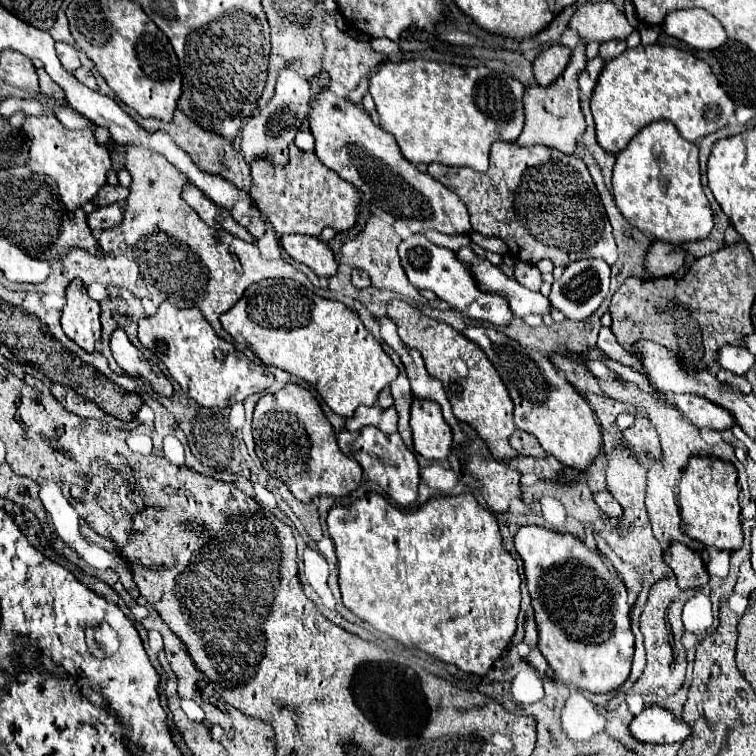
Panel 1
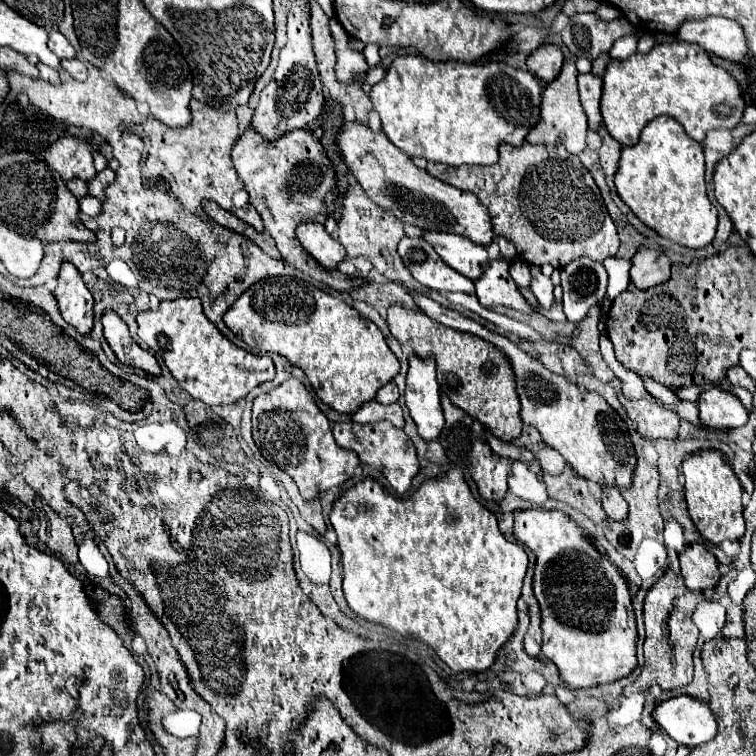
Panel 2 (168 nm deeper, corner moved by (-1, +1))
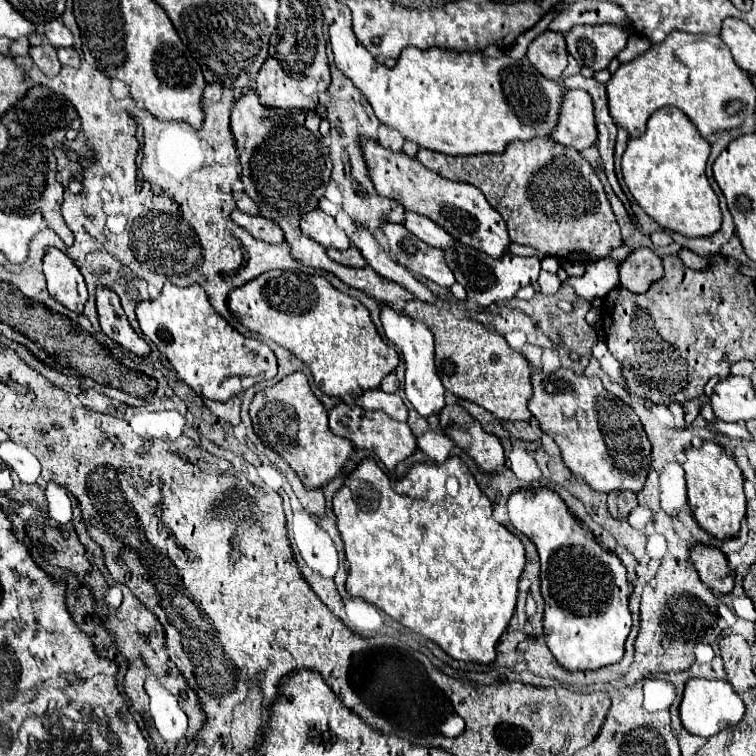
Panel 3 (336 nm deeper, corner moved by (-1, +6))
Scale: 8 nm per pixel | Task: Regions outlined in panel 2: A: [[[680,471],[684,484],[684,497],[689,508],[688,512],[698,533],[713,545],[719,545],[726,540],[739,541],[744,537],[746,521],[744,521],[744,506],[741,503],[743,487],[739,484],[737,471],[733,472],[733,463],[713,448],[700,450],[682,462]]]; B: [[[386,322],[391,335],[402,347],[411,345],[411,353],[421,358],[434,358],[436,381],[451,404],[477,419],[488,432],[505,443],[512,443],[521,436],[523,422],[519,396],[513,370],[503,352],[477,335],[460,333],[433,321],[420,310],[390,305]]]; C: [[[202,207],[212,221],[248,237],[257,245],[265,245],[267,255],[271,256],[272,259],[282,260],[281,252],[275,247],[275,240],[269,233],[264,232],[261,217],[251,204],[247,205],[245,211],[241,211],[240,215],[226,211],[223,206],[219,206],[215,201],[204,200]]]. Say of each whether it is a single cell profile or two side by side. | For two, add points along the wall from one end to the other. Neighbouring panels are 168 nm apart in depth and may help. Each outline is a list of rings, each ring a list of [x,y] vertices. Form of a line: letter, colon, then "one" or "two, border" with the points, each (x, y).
A: one
B: one
C: two, border (236, 215), (259, 232), (264, 232)

